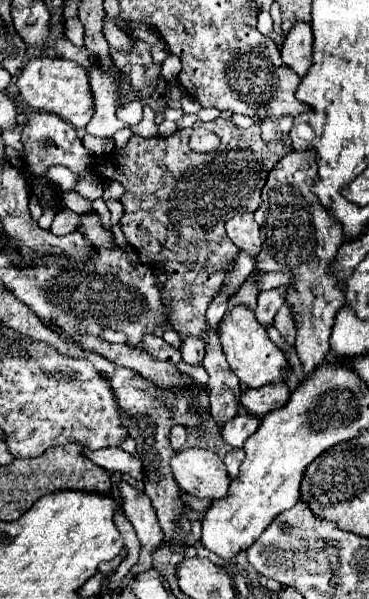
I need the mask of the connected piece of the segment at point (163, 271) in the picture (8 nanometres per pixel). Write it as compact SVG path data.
M216 118L206 124L198 122L198 126L208 128L210 132L214 132L220 138L220 146L214 152L200 154L188 146L188 140L190 140L194 128L176 130L172 136L166 136L166 138L154 136L148 140L134 134L126 148L114 150L112 154L98 156L94 170L100 178L116 180L126 188L124 196L120 198L120 202L124 204L122 232L124 232L128 244L138 252L140 262L144 266L154 268L154 274L160 282L162 302L168 308L170 326L180 334L180 338L182 338L182 334L198 336L206 342L206 356L204 356L202 366L206 368L206 372L210 376L210 380L208 380L208 384L210 384L210 416L214 418L214 422L218 422L218 426L222 426L226 420L230 420L238 414L238 404L234 404L234 392L240 392L238 378L234 376L234 372L230 370L230 366L226 362L218 334L208 330L208 324L206 324L208 304L220 290L224 274L230 268L234 256L238 254L238 248L234 248L232 240L224 232L224 224L234 214L258 208L258 200L254 200L254 198L260 198L260 192L266 184L270 168L274 168L288 152L292 152L292 144L290 144L288 136L284 136L280 142L266 144L260 138L258 124L248 130L242 130L232 120Z

